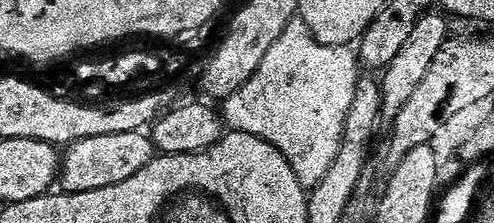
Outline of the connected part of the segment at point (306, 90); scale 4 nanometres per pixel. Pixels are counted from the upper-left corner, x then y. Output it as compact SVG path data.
M296 18L289 22L289 26L285 26L285 34L273 42L269 54L265 54L261 66L257 66L253 78L249 78L249 82L245 82L245 86L241 86L241 90L234 92L228 100L222 101L223 123L230 131L253 134L269 142L269 146L281 150L293 174L297 174L301 186L310 190L317 186L317 182L321 182L321 178L325 178L329 166L333 166L337 158L337 150L341 150L345 118L349 114L349 106L353 106L353 94L360 79L361 65L350 47L334 48L319 44L317 38L313 38L309 26Z

